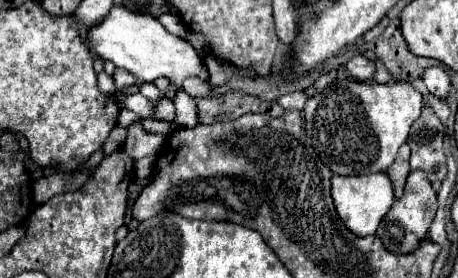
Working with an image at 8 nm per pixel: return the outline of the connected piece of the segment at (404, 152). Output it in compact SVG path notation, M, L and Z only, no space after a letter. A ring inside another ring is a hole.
M404 143L400 149L398 149L398 157L396 161L392 163L392 167L388 167L388 177L394 185L394 195L396 199L400 199L402 195L402 189L404 189L404 183L406 183L406 177L410 173L410 167L408 167L408 157L410 157L410 147Z

